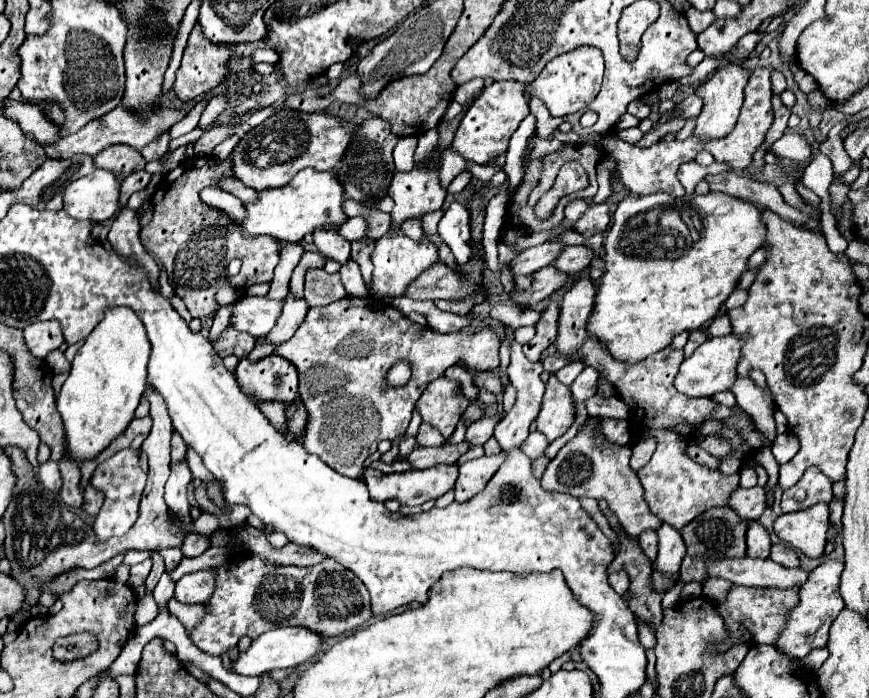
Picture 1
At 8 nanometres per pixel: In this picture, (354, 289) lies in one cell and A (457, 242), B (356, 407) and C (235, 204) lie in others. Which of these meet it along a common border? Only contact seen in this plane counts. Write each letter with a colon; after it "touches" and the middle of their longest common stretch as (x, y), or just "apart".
A: apart
B: touches (356, 296)
C: apart

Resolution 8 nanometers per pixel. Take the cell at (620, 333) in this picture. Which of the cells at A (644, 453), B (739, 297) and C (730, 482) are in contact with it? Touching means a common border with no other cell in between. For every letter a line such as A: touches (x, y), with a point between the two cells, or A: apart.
A: apart
B: touches (728, 297)
C: touches (638, 361)

